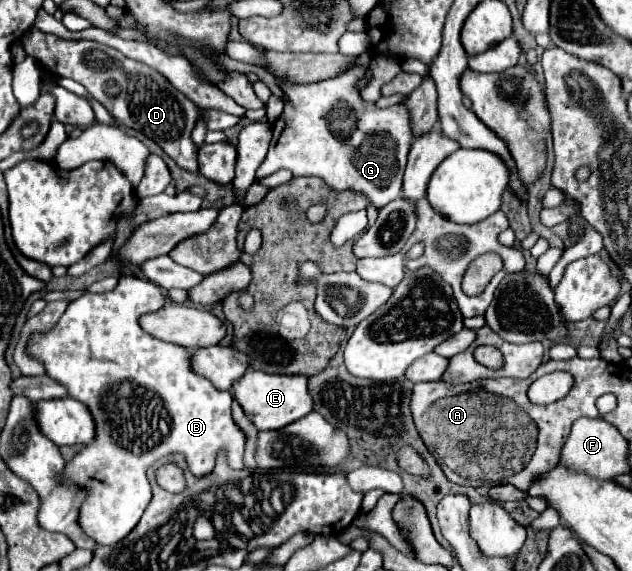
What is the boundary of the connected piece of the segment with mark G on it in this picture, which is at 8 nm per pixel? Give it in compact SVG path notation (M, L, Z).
M357 66L337 78L319 80L311 84L295 84L285 76L275 76L275 84L287 96L287 104L279 120L273 124L273 140L265 162L257 170L257 178L267 178L281 168L293 172L293 176L319 176L333 190L355 190L363 192L377 208L383 208L401 194L403 172L407 164L407 154L411 148L411 118L405 104L395 104L389 108L379 108L375 102L365 102L357 90L357 82L363 80L367 68Z

